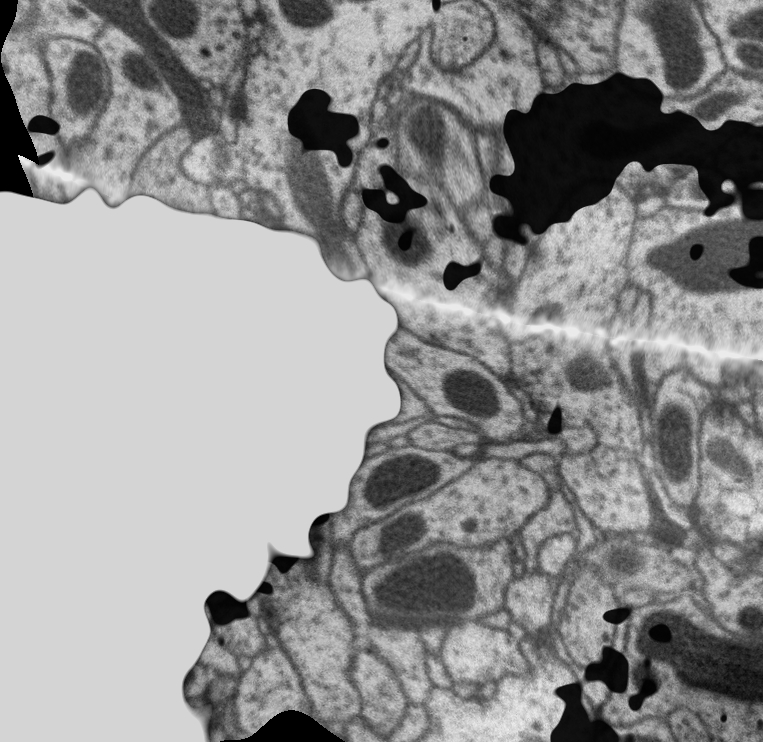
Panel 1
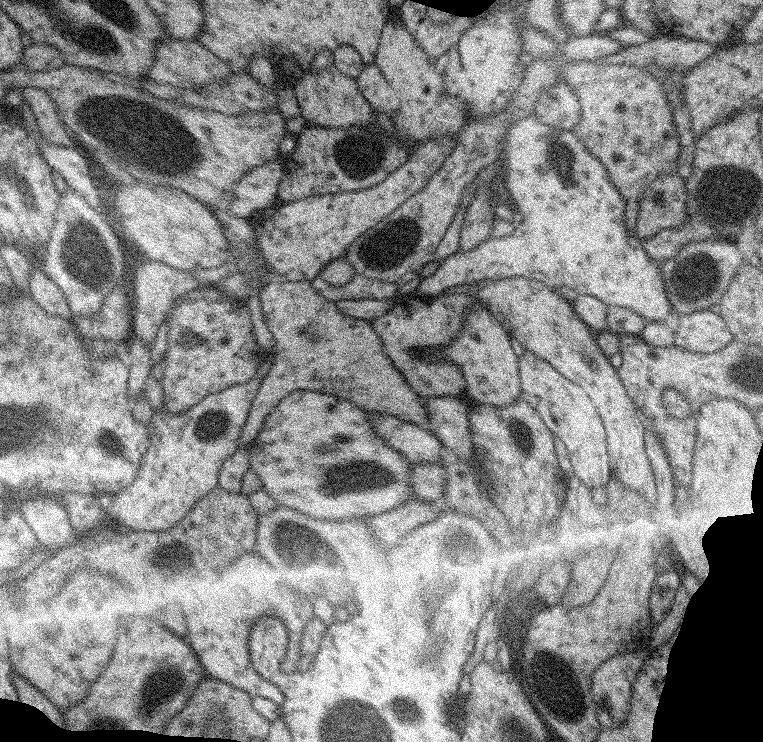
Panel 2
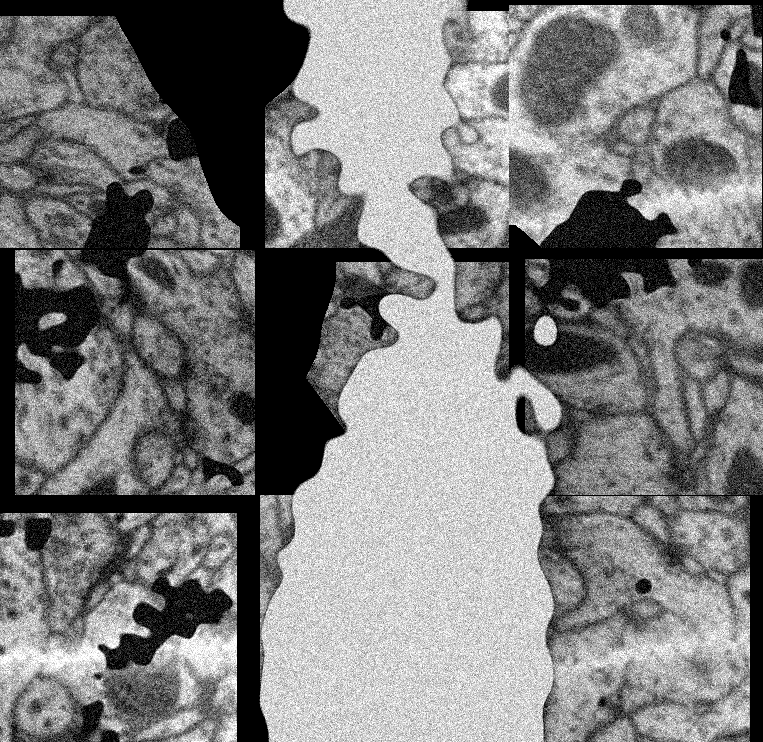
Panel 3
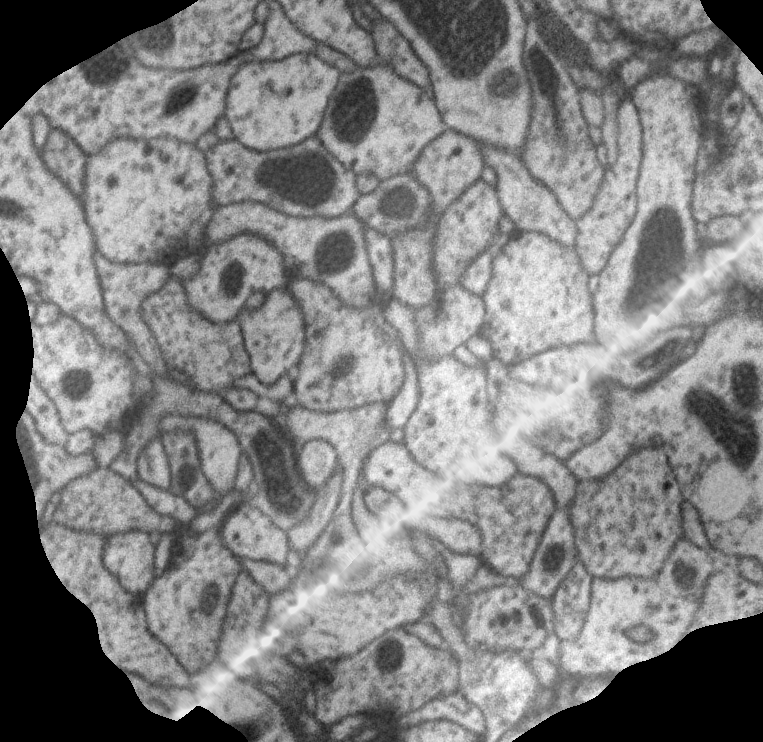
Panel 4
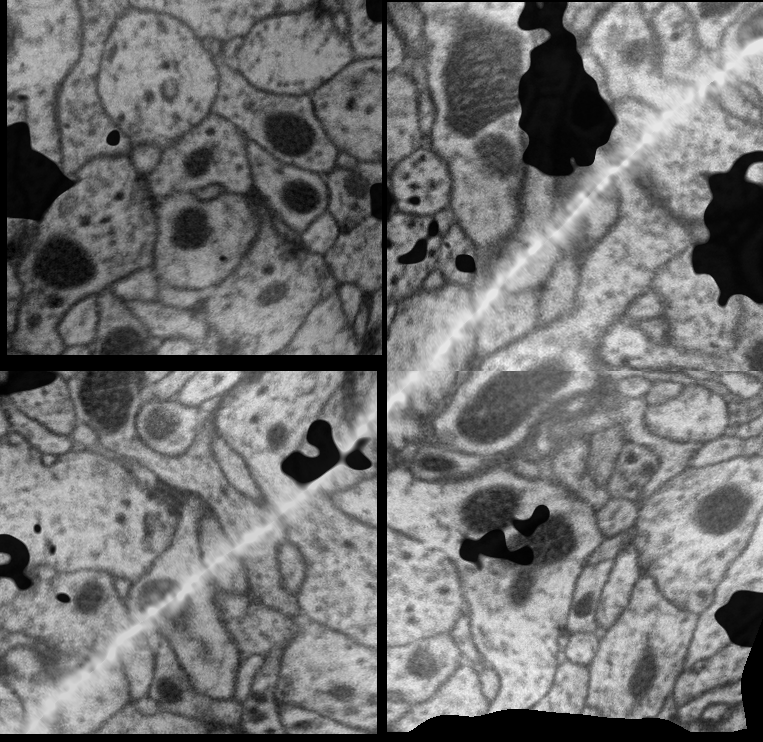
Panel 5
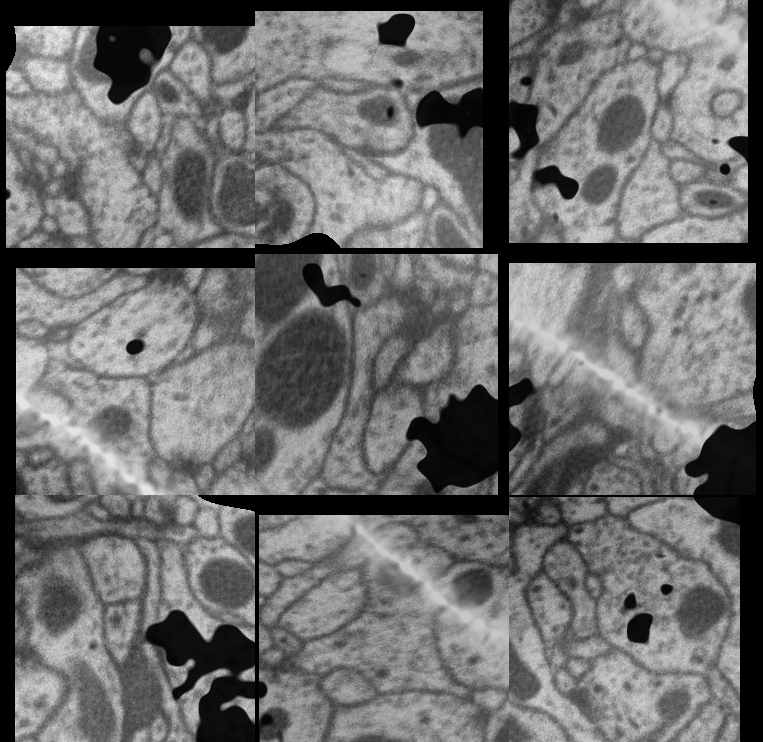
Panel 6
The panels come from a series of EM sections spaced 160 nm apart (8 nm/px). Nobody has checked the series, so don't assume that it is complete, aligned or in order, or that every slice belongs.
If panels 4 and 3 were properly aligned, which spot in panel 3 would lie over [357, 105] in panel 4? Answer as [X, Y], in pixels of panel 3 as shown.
[687, 165]

